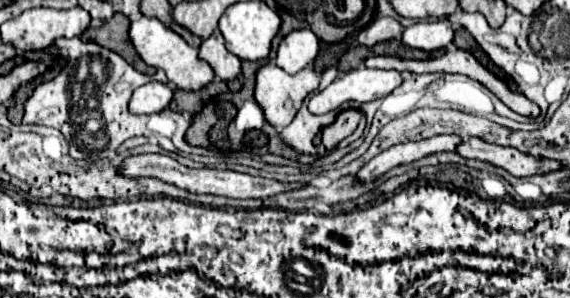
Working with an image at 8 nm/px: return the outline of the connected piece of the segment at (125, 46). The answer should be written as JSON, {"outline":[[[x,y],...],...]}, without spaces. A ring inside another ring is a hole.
{"outline":[[[104,23],[100,25],[98,29],[94,29],[92,33],[92,41],[96,41],[96,35],[98,35],[98,45],[110,49],[110,51],[116,51],[118,55],[122,55],[134,69],[138,69],[140,73],[146,73],[146,75],[154,75],[156,69],[154,67],[148,67],[140,55],[136,53],[134,45],[130,43],[130,35],[128,35],[128,29],[130,29],[130,23]]]}

